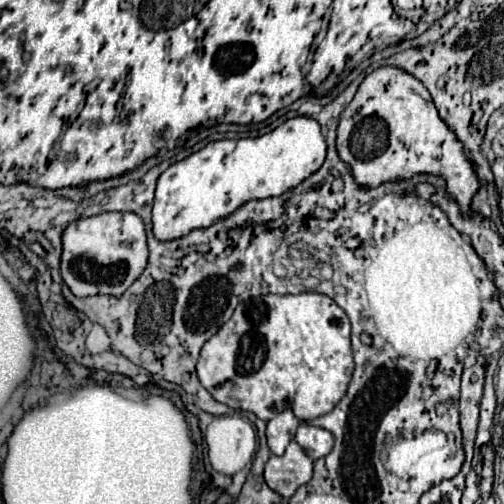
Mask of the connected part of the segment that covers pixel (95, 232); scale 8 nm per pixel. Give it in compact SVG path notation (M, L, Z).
M105 212L75 220L63 232L61 276L79 298L109 294L119 298L147 266L147 238L143 220L133 212Z

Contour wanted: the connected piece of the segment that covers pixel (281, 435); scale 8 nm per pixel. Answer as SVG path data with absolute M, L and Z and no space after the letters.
M289 410L277 414L273 420L267 422L267 444L275 456L283 456L287 444L295 436L297 426L299 426L299 420Z

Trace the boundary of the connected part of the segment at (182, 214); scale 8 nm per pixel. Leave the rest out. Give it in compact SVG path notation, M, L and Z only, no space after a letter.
M309 116L291 118L259 138L209 142L161 174L153 204L153 234L157 240L177 240L191 230L209 228L249 200L281 196L299 186L321 168L323 160L325 138L317 120Z

